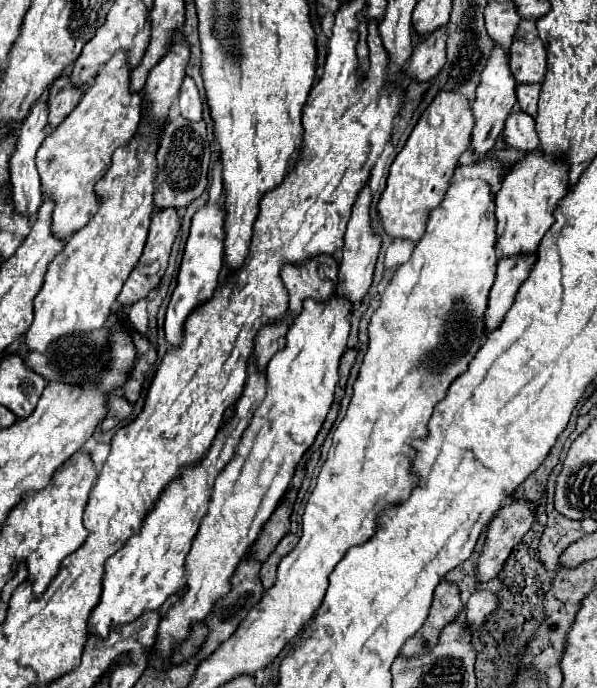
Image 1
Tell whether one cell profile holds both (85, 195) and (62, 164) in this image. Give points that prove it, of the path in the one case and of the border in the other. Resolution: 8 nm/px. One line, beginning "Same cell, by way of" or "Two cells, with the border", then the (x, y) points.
Same cell, by way of (65, 179)

